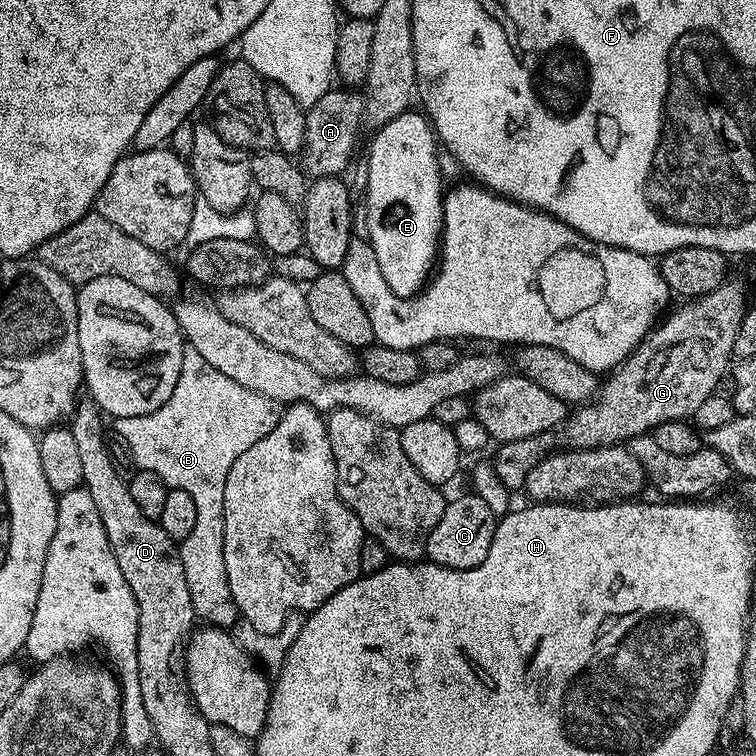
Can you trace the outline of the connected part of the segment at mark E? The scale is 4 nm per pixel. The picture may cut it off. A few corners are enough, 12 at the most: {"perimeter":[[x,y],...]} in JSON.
{"perimeter":[[385,119],[368,160],[368,233],[395,296],[437,259],[431,123]]}

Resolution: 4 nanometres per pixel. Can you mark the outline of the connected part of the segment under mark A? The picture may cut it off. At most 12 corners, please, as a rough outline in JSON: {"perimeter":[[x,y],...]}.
{"perimeter":[[329,90],[307,109],[303,163],[340,176],[366,100]]}

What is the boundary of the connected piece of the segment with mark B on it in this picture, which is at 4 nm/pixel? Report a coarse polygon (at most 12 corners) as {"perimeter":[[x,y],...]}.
{"perimeter":[[185,347],[144,420],[148,472],[190,494],[192,606],[238,619],[224,561],[226,474],[276,401]]}

